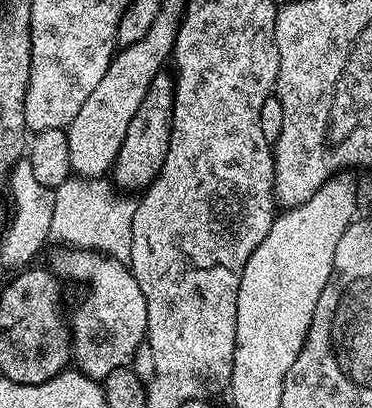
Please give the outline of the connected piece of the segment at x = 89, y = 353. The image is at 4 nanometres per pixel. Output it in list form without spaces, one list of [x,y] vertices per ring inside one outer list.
[[[57,249],[50,257],[48,266],[54,275],[62,280],[82,279],[93,292],[81,307],[81,319],[72,320],[71,327],[76,334],[71,339],[71,359],[77,370],[98,381],[104,381],[112,371],[126,366],[132,360],[138,347],[146,342],[149,322],[147,321],[147,301],[143,301],[143,289],[135,281],[132,271],[120,258],[110,258],[91,250]]]

